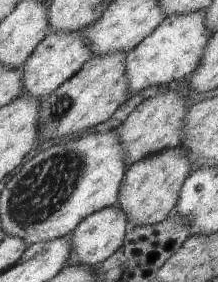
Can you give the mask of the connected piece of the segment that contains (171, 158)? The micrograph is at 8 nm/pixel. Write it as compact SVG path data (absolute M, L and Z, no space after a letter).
M179 145L165 148L130 164L122 179L117 201L117 205L128 217L130 227L156 224L167 218L175 209L183 182L192 171L192 161Z

